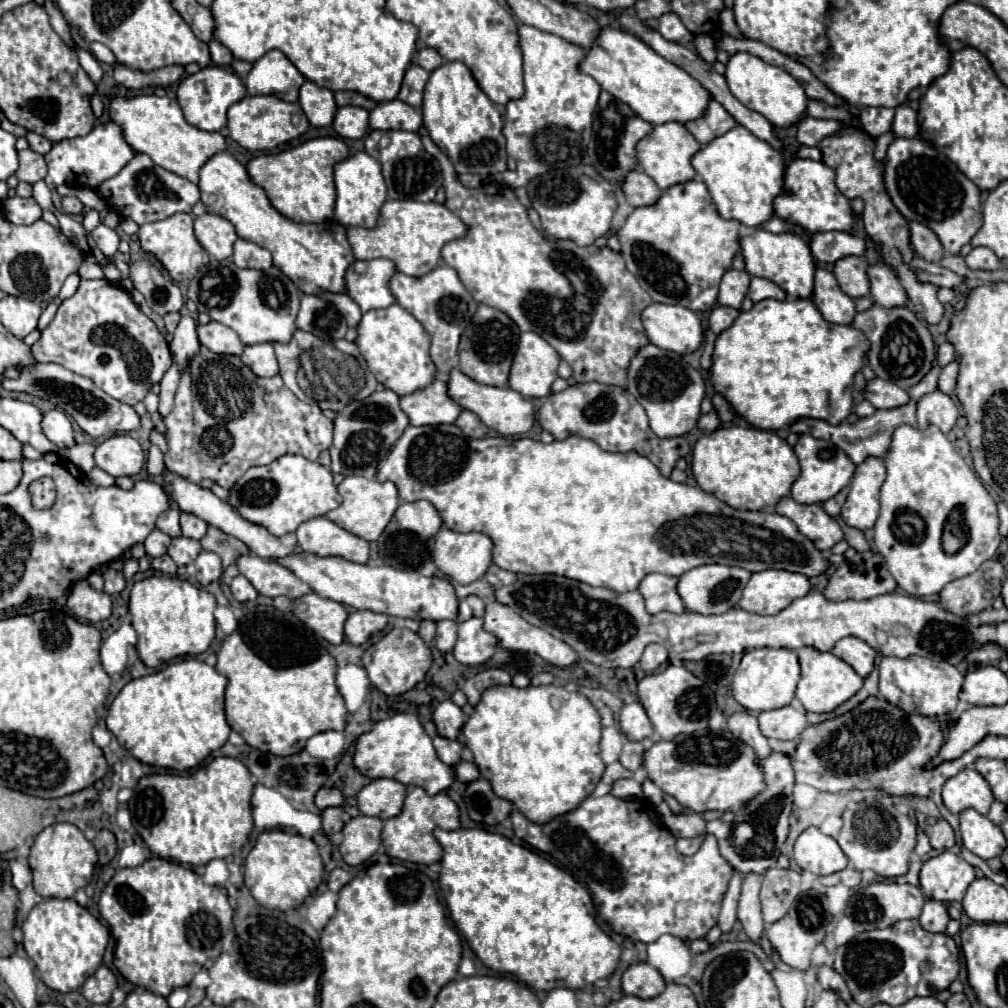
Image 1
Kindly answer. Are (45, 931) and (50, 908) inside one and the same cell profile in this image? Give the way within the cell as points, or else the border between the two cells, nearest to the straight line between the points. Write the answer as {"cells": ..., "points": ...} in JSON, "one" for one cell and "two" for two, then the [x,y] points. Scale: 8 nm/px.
{"cells":"one","points":[[52,929]]}

